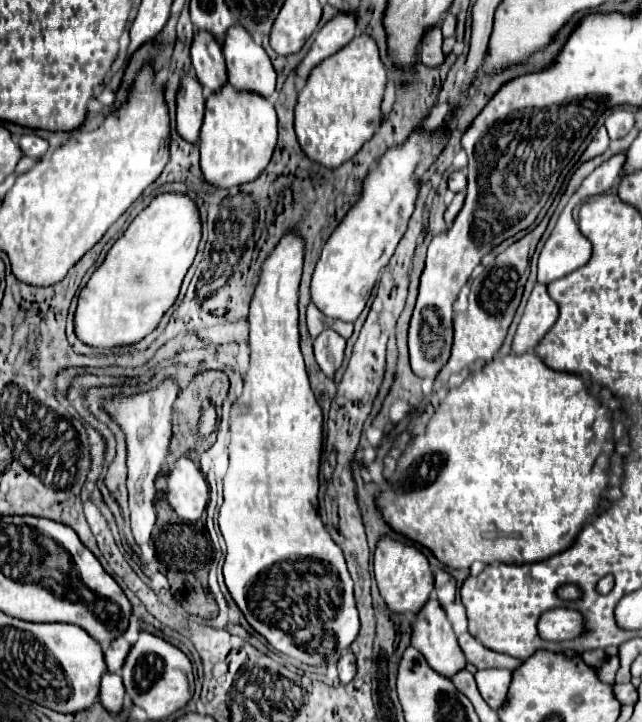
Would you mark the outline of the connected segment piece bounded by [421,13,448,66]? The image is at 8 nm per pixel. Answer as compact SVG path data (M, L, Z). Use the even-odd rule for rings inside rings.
M447 13L441 16L438 25L433 26L433 30L429 34L425 34L425 38L421 40L421 62L427 66L439 66L443 62L443 52L441 52L441 26L447 17Z

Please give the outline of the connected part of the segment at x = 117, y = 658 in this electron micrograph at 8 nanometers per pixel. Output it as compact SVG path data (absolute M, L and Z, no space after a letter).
M125 638L113 640L105 650L107 668L113 670L113 674L121 674L121 666L125 664L125 654L129 654L129 642Z

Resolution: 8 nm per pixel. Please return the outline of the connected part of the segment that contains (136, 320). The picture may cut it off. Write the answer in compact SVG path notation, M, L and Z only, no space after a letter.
M159 194L109 248L103 264L79 294L75 334L81 342L111 348L145 338L173 306L201 240L197 206L183 194Z

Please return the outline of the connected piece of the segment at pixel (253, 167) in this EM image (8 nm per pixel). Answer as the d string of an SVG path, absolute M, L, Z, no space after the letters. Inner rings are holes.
M229 84L207 98L199 138L201 172L215 188L253 182L267 168L277 144L277 116L271 102L257 94L237 92Z

